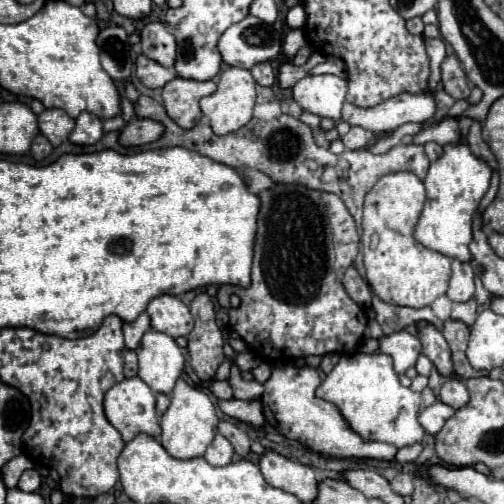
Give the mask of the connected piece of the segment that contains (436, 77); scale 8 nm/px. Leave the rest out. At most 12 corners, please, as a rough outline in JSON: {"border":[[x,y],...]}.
{"border":[[426,39],[430,55],[428,89],[436,89],[440,81],[440,65],[448,57],[442,39]]}

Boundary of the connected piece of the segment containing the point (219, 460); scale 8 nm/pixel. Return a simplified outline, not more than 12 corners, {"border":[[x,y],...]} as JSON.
{"border":[[216,435],[206,449],[204,459],[210,465],[232,463],[230,441]]}

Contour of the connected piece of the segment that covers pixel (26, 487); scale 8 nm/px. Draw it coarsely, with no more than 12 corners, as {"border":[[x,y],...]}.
{"border":[[24,471],[20,477],[22,491],[28,493],[40,487],[40,473]]}

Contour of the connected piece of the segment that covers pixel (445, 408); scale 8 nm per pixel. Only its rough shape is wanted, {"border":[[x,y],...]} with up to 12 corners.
{"border":[[442,401],[426,407],[418,423],[426,433],[436,435],[454,415]]}

